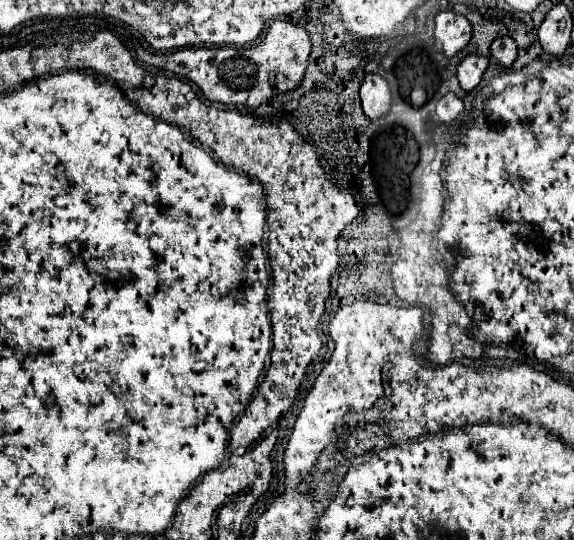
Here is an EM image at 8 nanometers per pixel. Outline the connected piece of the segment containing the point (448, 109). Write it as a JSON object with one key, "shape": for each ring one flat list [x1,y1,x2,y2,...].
{"shape":[[452,92,442,96,436,106,436,114,440,116,442,122,452,122,460,112,462,112,462,100,458,96,454,96]]}

